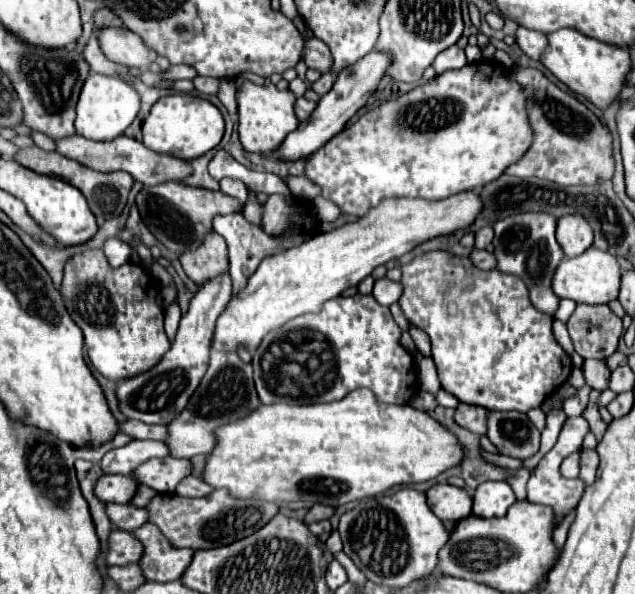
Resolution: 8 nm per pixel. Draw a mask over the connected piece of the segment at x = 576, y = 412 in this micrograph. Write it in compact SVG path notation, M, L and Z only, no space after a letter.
M579 389L579 393L575 397L571 397L571 399L567 399L563 403L563 411L567 413L567 417L579 417L579 415L583 415L583 411L587 409L587 403L589 403L589 391L591 389L587 389L587 391Z

